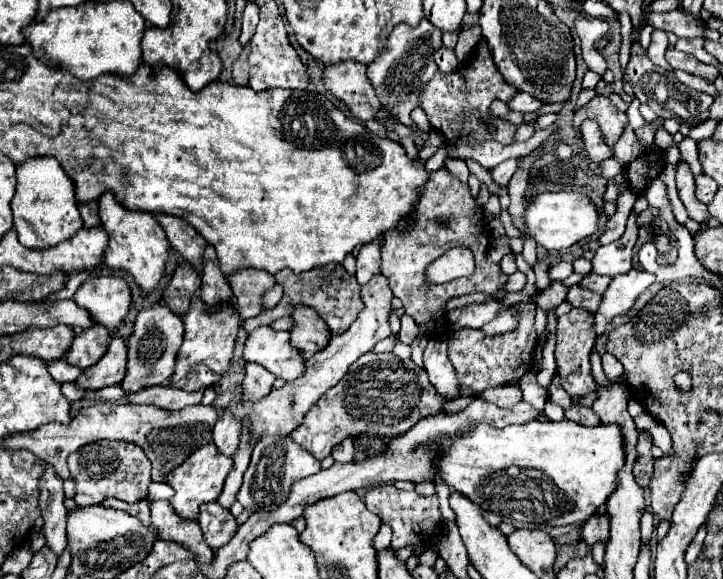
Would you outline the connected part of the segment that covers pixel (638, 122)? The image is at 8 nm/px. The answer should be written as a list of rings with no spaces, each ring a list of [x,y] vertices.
[[[633,99],[630,103],[626,114],[629,119],[629,124],[632,125],[633,129],[640,128],[647,124],[646,120],[642,117],[641,113],[639,112],[640,102],[638,99]]]

